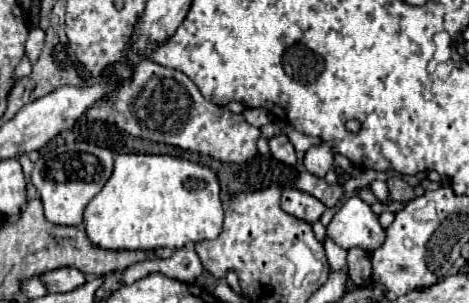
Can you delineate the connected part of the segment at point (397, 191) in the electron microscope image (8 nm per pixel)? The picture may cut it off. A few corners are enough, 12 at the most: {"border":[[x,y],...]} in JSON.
{"border":[[398,174],[388,178],[390,200],[402,204],[416,196]]}

